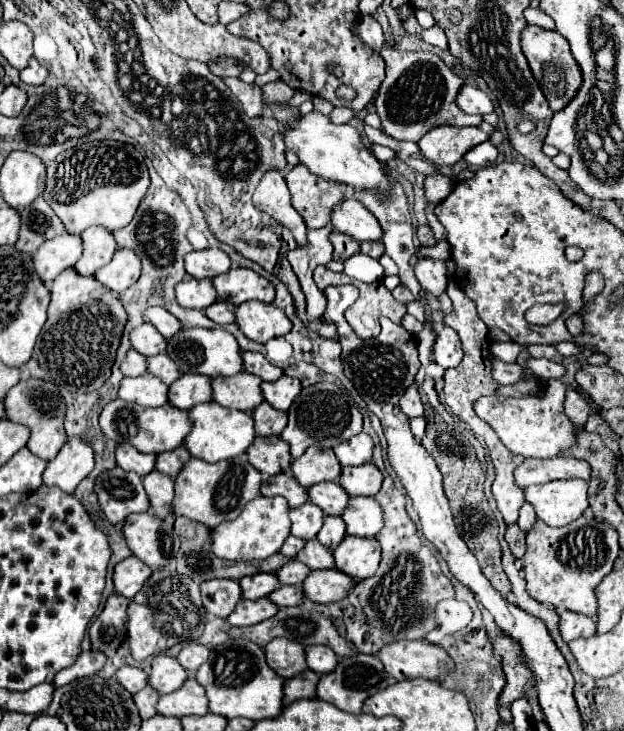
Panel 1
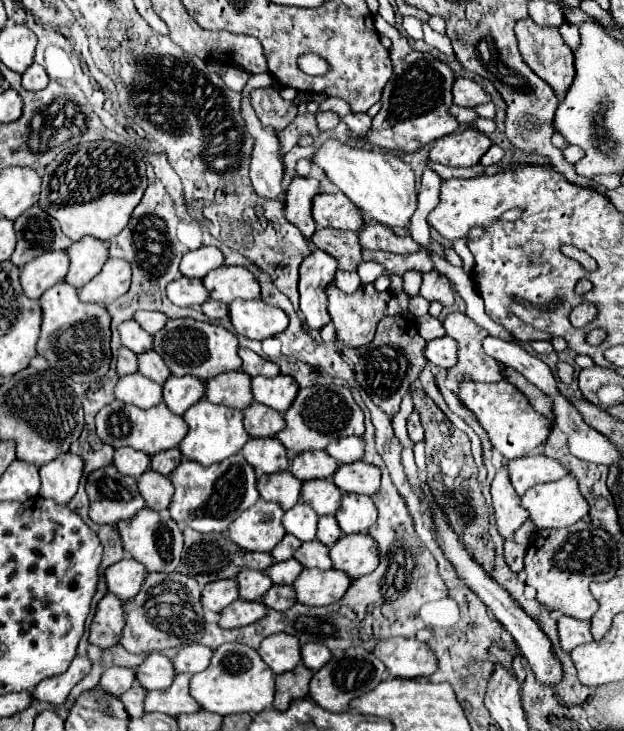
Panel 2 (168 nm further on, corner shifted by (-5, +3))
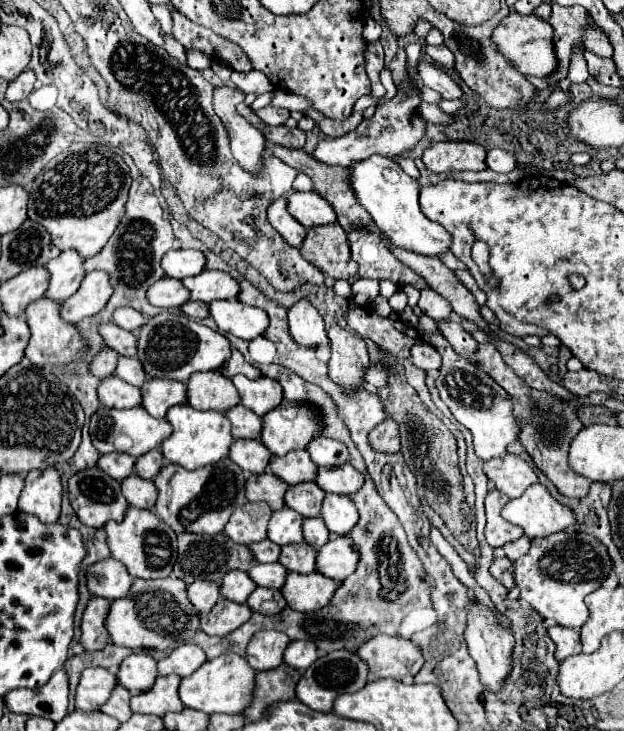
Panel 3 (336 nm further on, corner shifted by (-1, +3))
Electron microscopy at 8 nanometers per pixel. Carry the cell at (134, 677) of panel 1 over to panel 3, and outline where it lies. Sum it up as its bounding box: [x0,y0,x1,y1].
[76,667,116,711]

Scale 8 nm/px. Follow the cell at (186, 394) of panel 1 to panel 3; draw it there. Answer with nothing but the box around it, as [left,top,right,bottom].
[140,379,186,417]

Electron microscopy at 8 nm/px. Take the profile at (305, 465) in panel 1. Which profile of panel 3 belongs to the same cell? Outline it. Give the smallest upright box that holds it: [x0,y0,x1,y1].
[270,449,316,485]

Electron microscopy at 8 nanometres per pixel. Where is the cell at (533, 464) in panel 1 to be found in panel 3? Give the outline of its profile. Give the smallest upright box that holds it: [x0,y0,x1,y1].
[484,455,538,499]

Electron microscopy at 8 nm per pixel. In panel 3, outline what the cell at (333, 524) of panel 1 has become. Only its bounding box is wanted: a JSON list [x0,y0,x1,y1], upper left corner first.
[302,517,328,549]

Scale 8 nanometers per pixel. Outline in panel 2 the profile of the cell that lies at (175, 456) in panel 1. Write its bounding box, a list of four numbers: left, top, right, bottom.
[150,447,182,475]

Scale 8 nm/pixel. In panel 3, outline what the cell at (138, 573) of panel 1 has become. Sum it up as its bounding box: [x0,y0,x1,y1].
[86,557,132,601]

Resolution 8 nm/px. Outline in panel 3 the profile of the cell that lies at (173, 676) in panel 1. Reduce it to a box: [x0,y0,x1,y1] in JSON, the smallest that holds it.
[116,653,156,695]

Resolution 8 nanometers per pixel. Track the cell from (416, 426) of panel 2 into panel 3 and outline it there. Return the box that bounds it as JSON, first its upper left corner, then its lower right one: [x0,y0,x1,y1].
[370,419,400,453]

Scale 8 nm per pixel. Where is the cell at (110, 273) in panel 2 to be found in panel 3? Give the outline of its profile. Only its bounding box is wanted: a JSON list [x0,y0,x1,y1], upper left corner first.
[60,271,112,325]

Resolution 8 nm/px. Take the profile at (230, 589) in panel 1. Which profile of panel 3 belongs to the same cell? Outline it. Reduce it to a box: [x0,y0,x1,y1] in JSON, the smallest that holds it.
[188,581,220,613]

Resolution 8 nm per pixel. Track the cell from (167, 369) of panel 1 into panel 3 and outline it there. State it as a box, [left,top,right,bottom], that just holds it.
[114,357,146,387]

